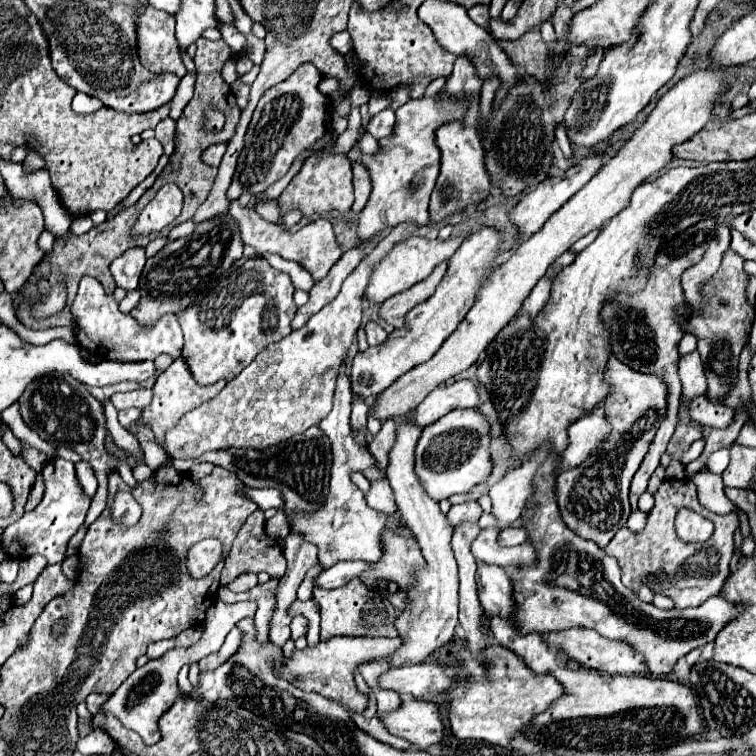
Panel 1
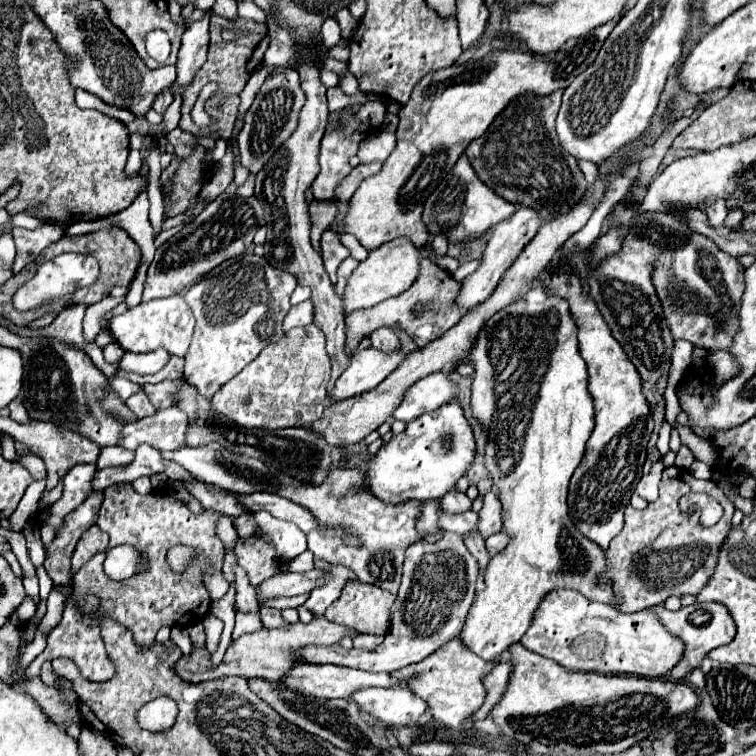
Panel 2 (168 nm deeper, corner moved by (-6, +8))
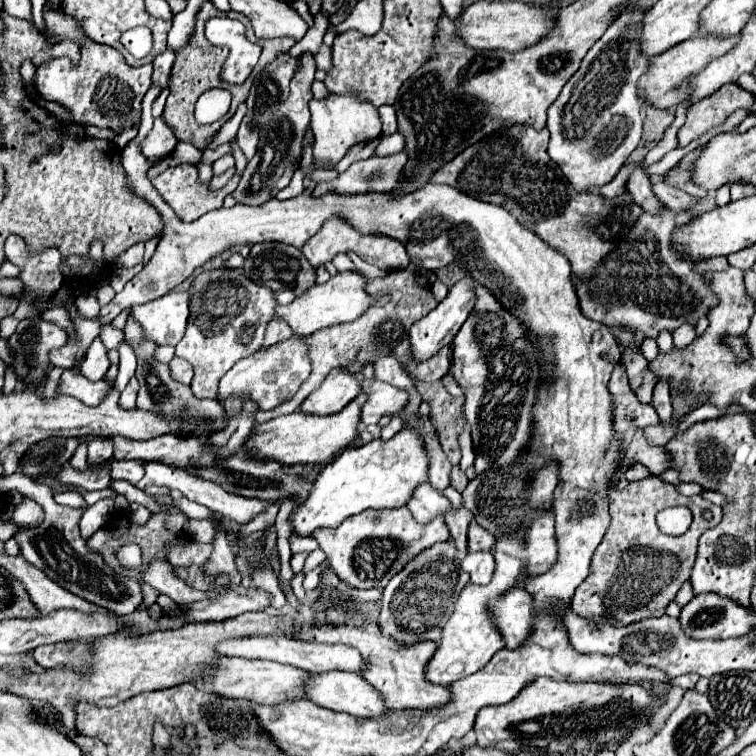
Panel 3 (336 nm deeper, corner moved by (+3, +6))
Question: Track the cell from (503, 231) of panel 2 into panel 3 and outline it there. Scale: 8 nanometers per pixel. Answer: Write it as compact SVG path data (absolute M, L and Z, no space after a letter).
M470 276L462 278L428 316L424 316L422 320L412 324L412 328L410 328L410 350L412 350L414 362L424 362L424 360L432 358L440 348L448 346L454 340L456 332L460 330L460 326L466 322L470 310L474 308L474 284L476 282Z

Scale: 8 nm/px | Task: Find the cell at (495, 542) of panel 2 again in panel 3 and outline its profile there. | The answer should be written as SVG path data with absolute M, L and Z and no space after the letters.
M494 547L490 552L470 552L462 562L462 570L470 574L472 584L488 584L494 574Z

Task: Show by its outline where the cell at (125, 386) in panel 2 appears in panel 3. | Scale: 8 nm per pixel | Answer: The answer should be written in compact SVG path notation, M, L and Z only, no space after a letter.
M64 370L60 384L58 384L60 394L74 396L74 398L86 402L88 406L98 406L98 402L102 402L102 398L106 396L106 390L112 390L112 386L108 382L104 382L104 380L92 382L74 370Z

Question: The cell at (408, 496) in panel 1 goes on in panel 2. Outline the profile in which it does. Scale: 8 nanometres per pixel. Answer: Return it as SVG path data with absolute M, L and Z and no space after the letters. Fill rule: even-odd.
M439 500L421 502L417 532L425 536L439 534L441 538L435 542L423 538L407 548L401 588L391 608L391 630L389 636L385 636L383 644L379 644L375 652L359 652L357 648L345 650L341 646L307 646L299 652L301 660L309 664L341 664L371 672L395 672L399 668L417 664L419 660L431 656L443 644L459 638L465 616L475 598L475 580L479 574L479 566L471 552L467 552L463 538L439 526L439 510ZM427 556L435 556L435 560L425 560Z

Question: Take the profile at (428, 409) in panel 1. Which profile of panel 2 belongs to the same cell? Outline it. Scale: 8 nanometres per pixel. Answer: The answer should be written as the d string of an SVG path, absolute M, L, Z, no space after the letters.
M437 372L431 376L425 376L423 380L415 382L403 400L403 404L393 412L393 418L399 418L403 422L415 420L425 412L437 410L443 404L449 404L459 394L459 386L447 372Z

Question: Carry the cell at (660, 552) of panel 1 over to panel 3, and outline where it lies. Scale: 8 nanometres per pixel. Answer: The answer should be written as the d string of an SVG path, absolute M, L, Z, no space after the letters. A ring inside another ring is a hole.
M656 476L628 482L624 490L610 490L608 498L612 522L592 556L588 578L576 588L572 608L582 618L606 620L612 626L628 626L644 618L662 616L678 588L690 578L700 534L722 520L722 508L706 502L702 496L686 498ZM668 506L688 506L694 512L694 522L686 534L666 536L658 530L656 512ZM706 510L712 512L710 522L704 518Z

